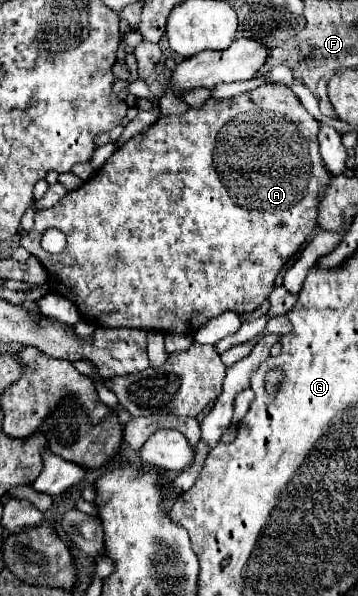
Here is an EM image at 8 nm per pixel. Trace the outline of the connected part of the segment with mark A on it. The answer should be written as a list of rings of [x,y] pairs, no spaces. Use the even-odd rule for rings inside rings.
[[[260,85],[254,91],[244,91],[230,101],[216,101],[210,97],[202,107],[188,107],[188,111],[182,115],[162,115],[146,131],[134,135],[122,147],[118,147],[104,163],[104,167],[90,177],[90,181],[84,181],[78,189],[66,193],[64,199],[54,207],[38,211],[32,231],[22,237],[20,243],[46,267],[50,291],[74,301],[82,317],[94,325],[138,327],[146,331],[192,335],[192,331],[206,325],[212,317],[220,315],[226,309],[232,309],[240,315],[250,313],[266,301],[274,287],[274,277],[288,261],[292,261],[300,253],[302,245],[308,241],[312,229],[316,227],[318,197],[326,187],[326,181],[330,181],[330,171],[326,169],[318,153],[318,127],[320,123],[306,111],[300,99],[286,85]],[[50,227],[56,227],[66,235],[66,247],[60,255],[52,255],[40,247],[42,235]]]

